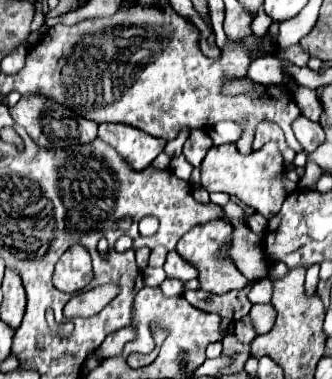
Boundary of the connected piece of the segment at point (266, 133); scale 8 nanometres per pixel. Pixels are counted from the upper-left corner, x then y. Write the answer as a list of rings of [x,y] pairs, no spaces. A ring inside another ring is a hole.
[[[267,121],[261,122],[255,130],[252,152],[259,150],[264,143],[270,140],[274,140],[279,144],[279,150],[281,150],[281,154],[283,154],[283,158],[285,158],[287,162],[291,162],[291,160],[295,158],[295,152],[287,146],[281,128],[277,124]]]

